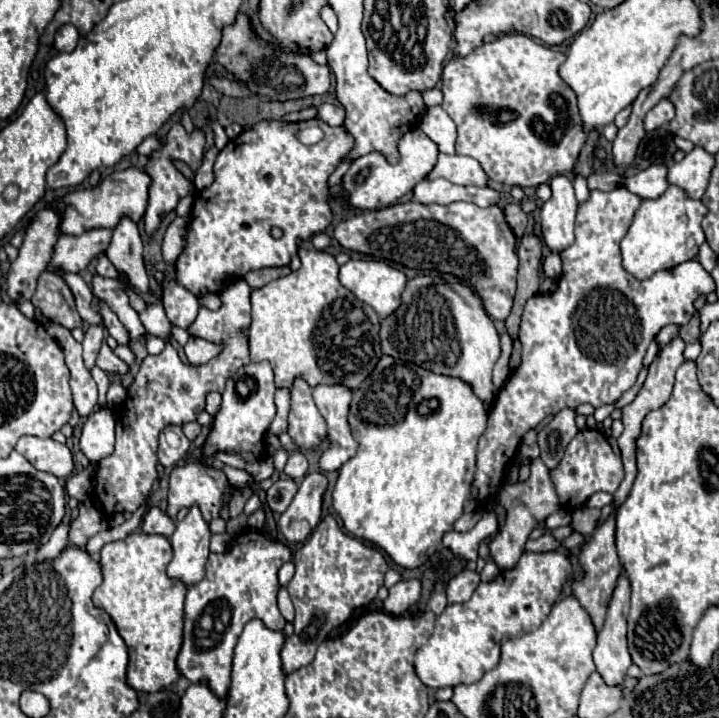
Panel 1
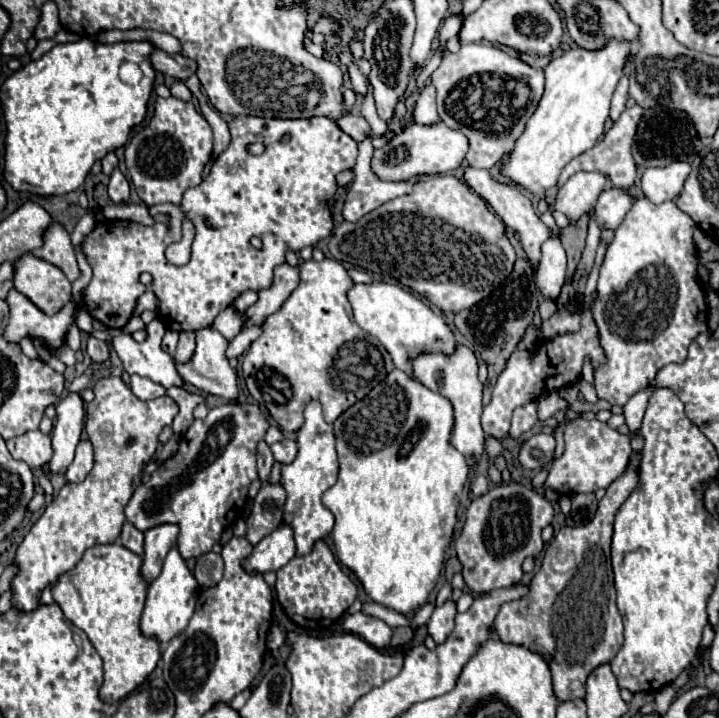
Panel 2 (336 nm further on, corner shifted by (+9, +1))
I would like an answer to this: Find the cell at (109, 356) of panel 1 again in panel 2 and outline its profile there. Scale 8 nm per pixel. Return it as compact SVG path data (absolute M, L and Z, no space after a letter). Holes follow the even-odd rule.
M133 374L129 378L129 386L139 400L153 400L153 398L159 398L165 394L165 388L161 384L155 384L149 378L137 376L137 374Z

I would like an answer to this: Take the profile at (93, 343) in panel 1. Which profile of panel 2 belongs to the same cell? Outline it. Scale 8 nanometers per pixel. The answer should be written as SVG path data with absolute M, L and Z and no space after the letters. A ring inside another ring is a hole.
M79 392L65 394L57 404L57 422L53 426L53 458L49 468L53 474L65 472L67 466L73 462L75 446L81 440L85 424L85 402Z

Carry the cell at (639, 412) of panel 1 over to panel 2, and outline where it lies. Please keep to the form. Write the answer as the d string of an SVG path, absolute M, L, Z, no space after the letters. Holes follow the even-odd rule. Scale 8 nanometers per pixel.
M641 432L631 434L631 458L627 470L607 488L599 502L593 522L585 528L561 528L545 546L541 570L529 582L529 594L521 600L505 602L495 618L495 630L503 642L525 644L551 662L555 696L563 700L583 698L585 680L591 670L613 660L623 640L623 622L615 604L615 584L611 568L613 518L639 482L639 464L643 450ZM573 552L575 560L567 560Z

